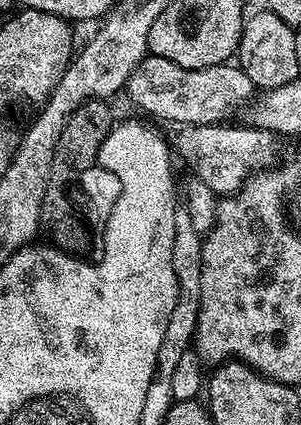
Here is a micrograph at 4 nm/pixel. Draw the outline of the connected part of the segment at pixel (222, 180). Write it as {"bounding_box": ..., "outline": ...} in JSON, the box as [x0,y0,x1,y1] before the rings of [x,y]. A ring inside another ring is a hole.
{"bounding_box":[172,124,279,196],"outline":[[[248,124],[230,126],[183,125],[172,137],[172,150],[194,168],[193,173],[208,184],[218,196],[233,196],[245,185],[252,174],[265,171],[265,166],[274,162],[278,154],[279,139],[270,130],[256,130]]]}

